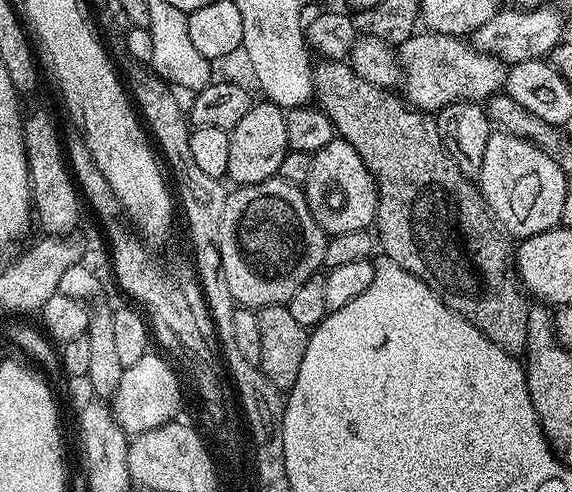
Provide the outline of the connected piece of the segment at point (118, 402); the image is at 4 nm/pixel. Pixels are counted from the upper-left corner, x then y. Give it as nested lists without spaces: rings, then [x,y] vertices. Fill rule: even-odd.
[[[162,354],[143,355],[137,365],[129,365],[123,369],[121,385],[115,390],[109,403],[115,420],[131,437],[172,422],[179,411],[179,383],[181,387],[176,368]]]

